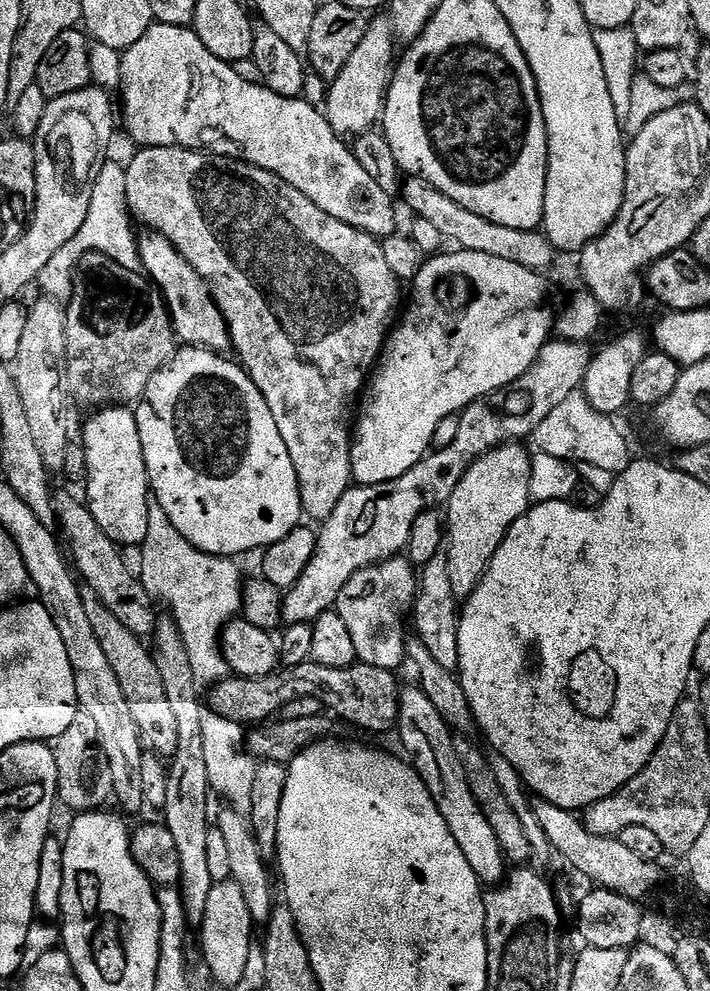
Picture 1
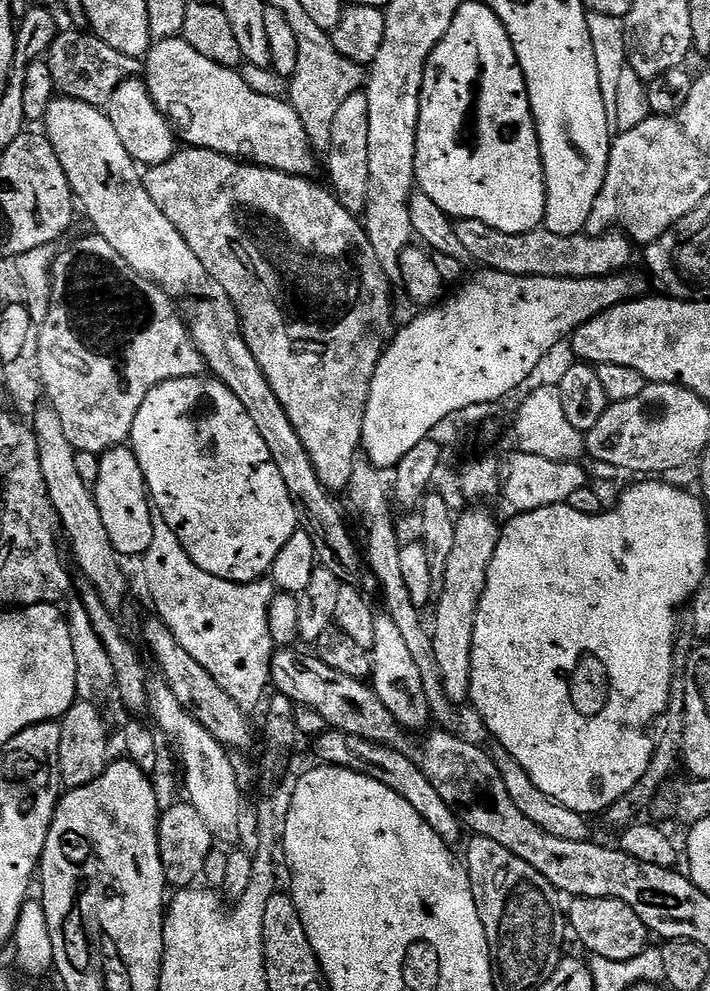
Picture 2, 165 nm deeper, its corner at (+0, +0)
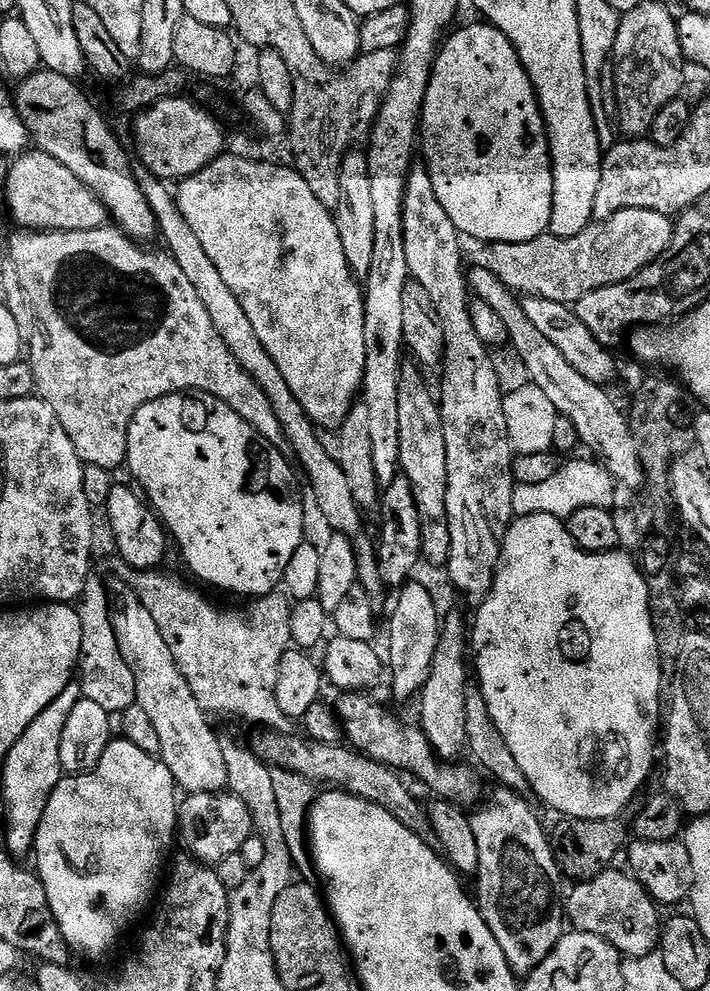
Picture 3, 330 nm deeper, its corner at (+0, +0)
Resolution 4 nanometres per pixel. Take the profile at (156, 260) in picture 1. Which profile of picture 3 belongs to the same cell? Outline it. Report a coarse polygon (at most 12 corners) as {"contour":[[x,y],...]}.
{"contour":[[39,70],[16,109],[35,147],[104,204],[157,235],[118,137],[81,85]]}

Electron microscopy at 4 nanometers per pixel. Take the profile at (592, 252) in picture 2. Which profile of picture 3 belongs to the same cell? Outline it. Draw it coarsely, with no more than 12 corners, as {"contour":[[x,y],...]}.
{"contour":[[623,208],[574,238],[489,244],[521,297],[575,306],[668,249],[673,217]]}

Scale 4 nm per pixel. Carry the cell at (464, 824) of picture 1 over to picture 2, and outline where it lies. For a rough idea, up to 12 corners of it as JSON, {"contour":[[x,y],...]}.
{"contour":[[374,615],[370,683],[416,734],[433,723],[392,615]]}

